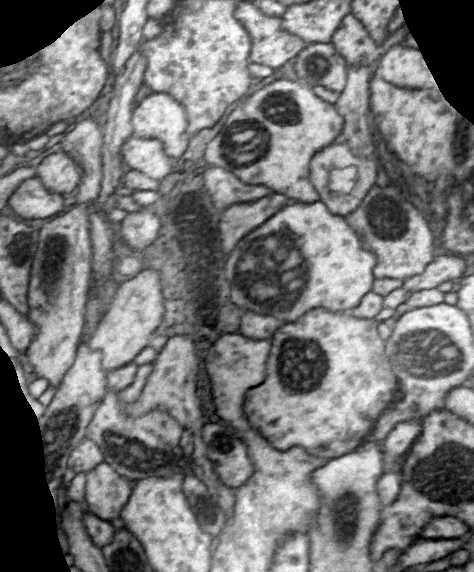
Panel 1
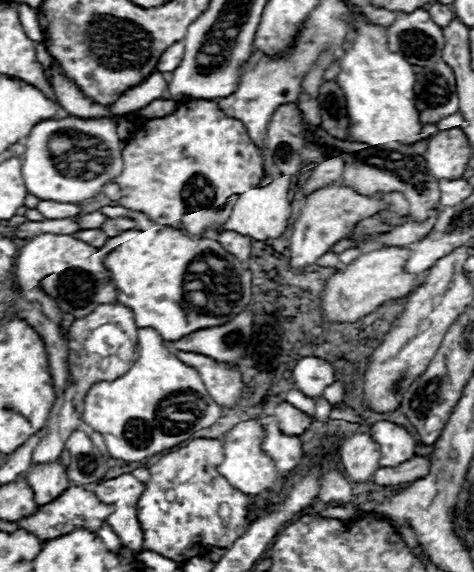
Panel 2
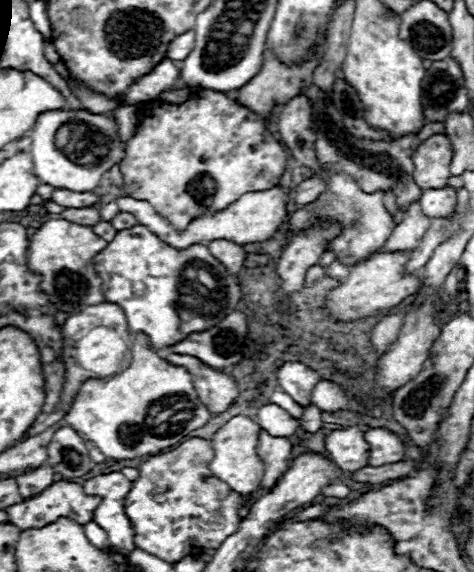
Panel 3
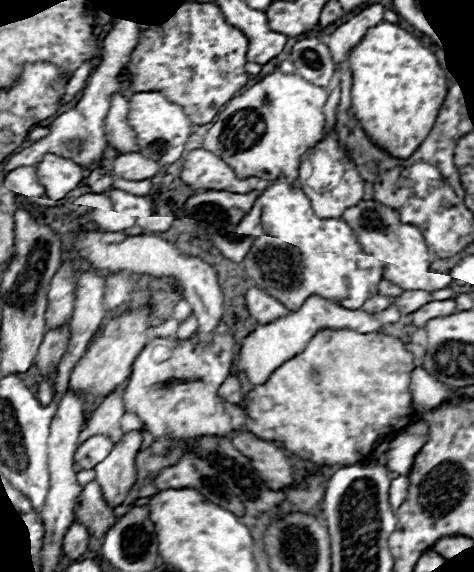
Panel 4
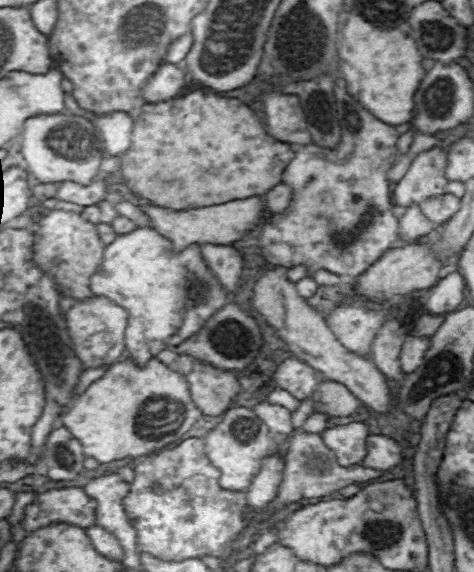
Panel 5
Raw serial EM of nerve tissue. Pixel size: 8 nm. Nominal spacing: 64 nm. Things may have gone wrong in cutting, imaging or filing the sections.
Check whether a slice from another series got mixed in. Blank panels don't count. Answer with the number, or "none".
none

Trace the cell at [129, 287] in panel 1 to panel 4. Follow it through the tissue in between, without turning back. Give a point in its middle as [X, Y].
[106, 366]

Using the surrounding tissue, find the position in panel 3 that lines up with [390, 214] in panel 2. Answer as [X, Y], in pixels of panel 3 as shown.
[381, 221]

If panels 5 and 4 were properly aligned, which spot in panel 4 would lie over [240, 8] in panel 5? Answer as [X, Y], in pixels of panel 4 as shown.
[362, 552]

